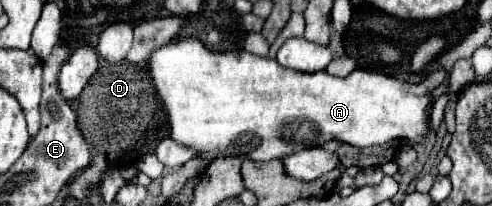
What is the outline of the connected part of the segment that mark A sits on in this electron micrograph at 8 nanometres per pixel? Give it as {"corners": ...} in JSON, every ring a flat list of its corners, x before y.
{"corners":[[198,38,156,46,150,52,148,66,170,122,170,138,192,148,194,156,206,160,206,164,218,156,238,156,244,160,244,150,248,160,268,162,296,154,304,148,322,146,328,140,340,140,358,148,382,146,394,138,422,142,428,132,426,106,432,104,428,94,442,84,447,75,444,68,436,68,424,82,406,84,394,76,368,72,364,68,356,68,346,78,332,76,326,70,304,74,280,66,274,58,262,58,246,50,212,52]]}

